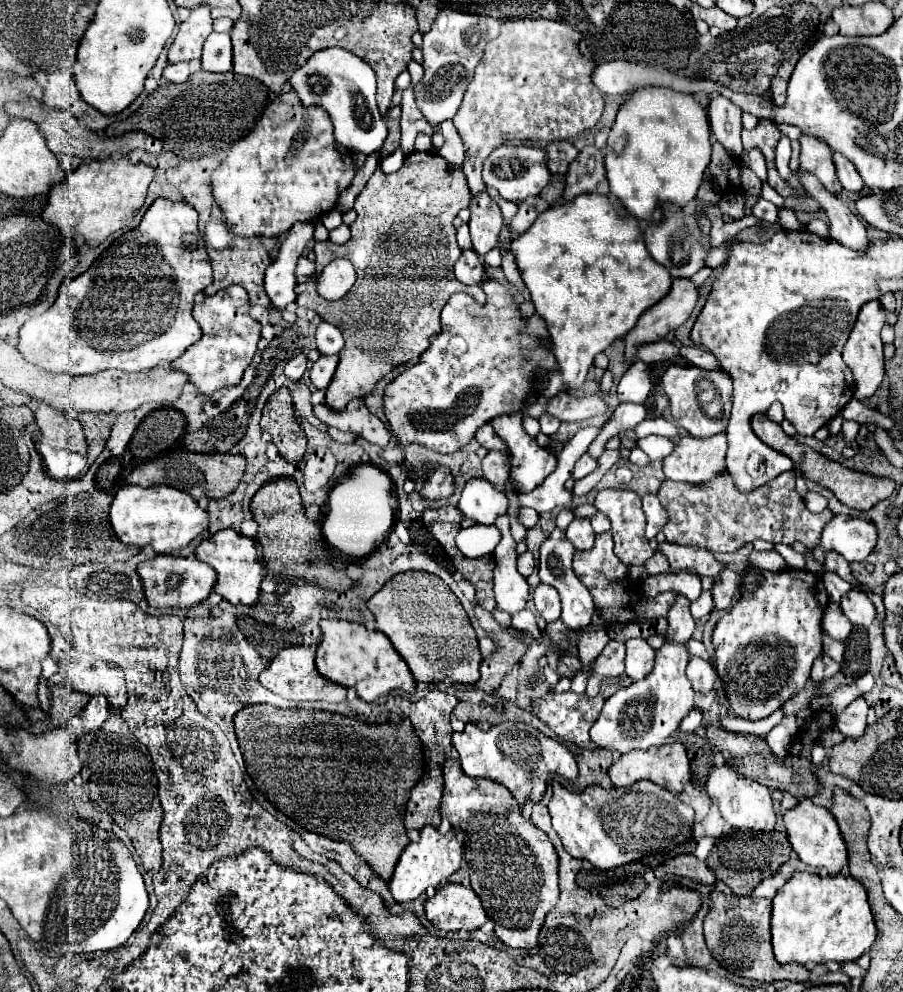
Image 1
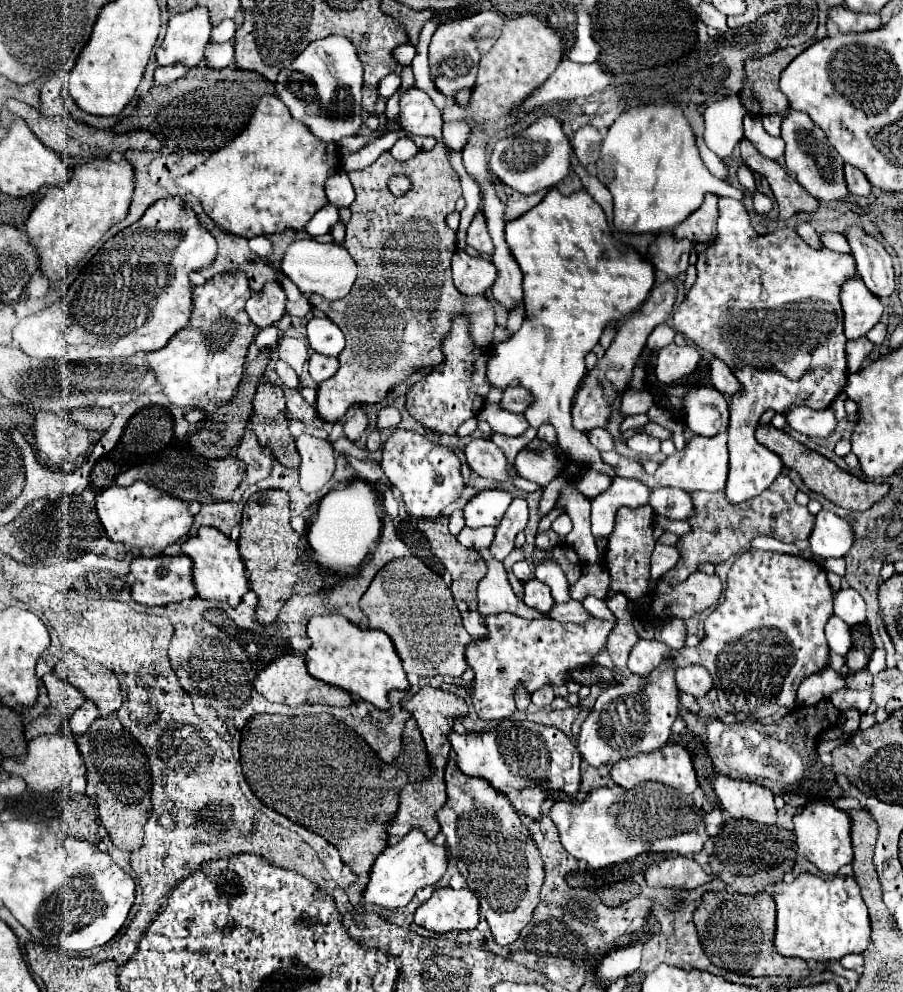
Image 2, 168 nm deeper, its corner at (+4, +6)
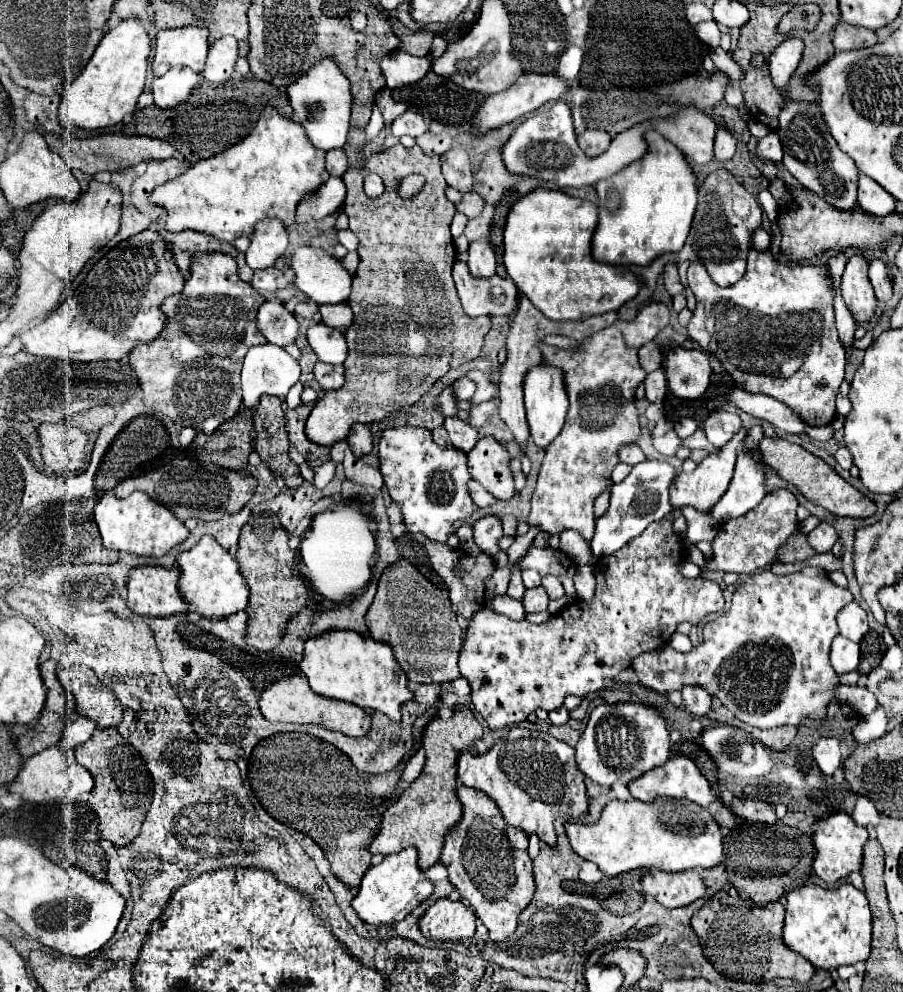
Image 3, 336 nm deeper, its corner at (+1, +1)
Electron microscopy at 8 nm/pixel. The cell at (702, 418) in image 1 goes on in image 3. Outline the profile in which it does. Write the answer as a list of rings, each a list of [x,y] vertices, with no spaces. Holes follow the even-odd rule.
[[[713,412],[707,416],[705,420],[705,434],[709,438],[711,444],[715,444],[717,448],[725,446],[741,428],[741,418],[733,412]]]

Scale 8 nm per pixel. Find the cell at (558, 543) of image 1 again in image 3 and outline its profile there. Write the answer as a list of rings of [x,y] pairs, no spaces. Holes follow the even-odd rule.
[[[543,578],[541,586],[545,588],[545,592],[549,594],[549,600],[559,600],[565,592],[563,592],[563,586],[559,582],[559,578]]]

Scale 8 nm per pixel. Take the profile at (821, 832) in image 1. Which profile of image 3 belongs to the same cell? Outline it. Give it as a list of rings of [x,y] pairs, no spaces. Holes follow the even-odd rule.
[[[839,812],[839,814],[833,814],[825,820],[819,820],[813,828],[813,842],[815,842],[815,848],[817,848],[815,862],[813,862],[815,874],[825,884],[835,886],[839,880],[847,878],[849,874],[859,872],[861,858],[863,858],[863,846],[865,846],[867,840],[869,840],[869,832],[863,826],[855,824],[853,818],[845,812]]]

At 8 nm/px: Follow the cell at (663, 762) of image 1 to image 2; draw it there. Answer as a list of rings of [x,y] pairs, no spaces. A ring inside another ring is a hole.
[[[668,743],[662,749],[656,749],[654,753],[640,753],[638,757],[628,757],[626,761],[618,761],[618,765],[612,765],[612,769],[610,769],[610,777],[616,785],[620,785],[624,789],[632,789],[634,785],[644,783],[644,781],[658,781],[658,783],[674,787],[682,793],[692,793],[698,787],[692,759],[690,759],[688,751],[676,743],[672,743],[672,745]]]

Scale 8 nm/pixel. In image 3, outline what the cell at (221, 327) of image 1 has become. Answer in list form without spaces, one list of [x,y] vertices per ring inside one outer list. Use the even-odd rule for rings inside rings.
[[[209,250],[195,252],[191,258],[191,276],[187,278],[181,294],[173,294],[161,302],[161,310],[167,316],[165,330],[153,342],[135,346],[129,352],[129,364],[137,374],[145,406],[157,408],[179,426],[191,426],[197,432],[211,434],[223,422],[231,420],[241,408],[239,374],[243,356],[251,346],[267,344],[255,324],[257,310],[265,302],[265,296],[253,290],[247,282],[239,280],[237,264],[229,254]]]

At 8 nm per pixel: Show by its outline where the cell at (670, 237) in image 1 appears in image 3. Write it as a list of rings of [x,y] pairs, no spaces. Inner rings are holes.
[[[673,264],[665,266],[663,278],[665,278],[665,290],[669,292],[669,296],[677,296],[677,294],[683,294],[683,286],[681,286],[681,282],[679,282],[679,274],[677,274],[677,268],[675,268]]]

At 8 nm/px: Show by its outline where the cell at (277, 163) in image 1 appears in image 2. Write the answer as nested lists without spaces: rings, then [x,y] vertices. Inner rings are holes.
[[[266,95],[258,101],[248,125],[228,141],[222,149],[210,153],[206,163],[202,163],[196,171],[180,177],[176,181],[178,187],[188,189],[202,201],[204,211],[224,229],[234,235],[252,239],[256,235],[272,235],[282,233],[284,229],[304,229],[304,225],[312,219],[312,215],[328,203],[324,193],[324,181],[332,177],[340,169],[340,153],[334,143],[318,141],[302,125],[290,117],[290,111],[282,103],[278,95]]]

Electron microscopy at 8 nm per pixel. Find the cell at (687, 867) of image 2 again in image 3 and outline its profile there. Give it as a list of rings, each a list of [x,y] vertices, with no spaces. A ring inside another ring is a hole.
[[[649,870],[641,878],[641,892],[653,896],[665,908],[681,908],[701,898],[705,894],[705,884],[697,870]]]

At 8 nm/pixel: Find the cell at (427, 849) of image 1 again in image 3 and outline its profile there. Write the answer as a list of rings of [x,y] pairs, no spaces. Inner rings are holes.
[[[405,848],[397,854],[385,856],[383,862],[371,866],[365,872],[359,884],[359,894],[351,900],[351,908],[367,924],[373,926],[391,924],[391,922],[401,922],[407,914],[413,912],[415,906],[419,906],[431,894],[433,894],[433,884],[425,878],[425,872],[417,866],[417,850]]]

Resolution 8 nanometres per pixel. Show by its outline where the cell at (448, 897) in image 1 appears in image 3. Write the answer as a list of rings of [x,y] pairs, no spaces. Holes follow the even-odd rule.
[[[449,898],[437,900],[419,920],[421,934],[429,940],[461,940],[475,934],[475,916],[471,908]]]

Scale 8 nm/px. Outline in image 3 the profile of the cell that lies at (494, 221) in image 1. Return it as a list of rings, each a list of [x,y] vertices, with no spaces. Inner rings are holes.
[[[487,240],[471,242],[469,258],[467,258],[469,272],[475,278],[491,278],[495,276],[495,252]]]

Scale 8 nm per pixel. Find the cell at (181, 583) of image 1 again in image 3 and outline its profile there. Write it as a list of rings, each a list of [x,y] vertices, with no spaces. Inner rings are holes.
[[[161,566],[133,568],[127,578],[127,608],[141,616],[173,616],[187,610],[177,590],[179,570]]]

